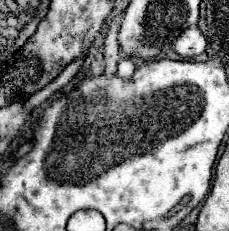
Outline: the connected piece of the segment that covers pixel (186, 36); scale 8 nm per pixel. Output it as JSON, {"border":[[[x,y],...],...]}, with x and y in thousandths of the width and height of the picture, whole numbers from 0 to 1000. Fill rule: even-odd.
{"border":[[[812,121],[760,182],[751,182],[751,216],[769,234],[786,234],[795,251],[847,251],[865,234],[882,234],[900,208],[900,165],[865,121]]]}

